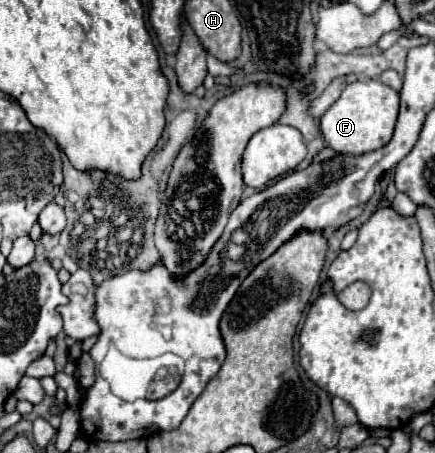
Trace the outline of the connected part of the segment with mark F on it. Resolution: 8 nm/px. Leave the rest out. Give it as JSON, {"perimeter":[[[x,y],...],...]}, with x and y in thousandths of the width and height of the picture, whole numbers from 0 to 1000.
{"perimeter":[[[821,177],[802,185],[779,212],[779,221],[738,256],[733,283],[743,309],[761,331],[793,340],[834,340],[871,331],[880,327],[880,318],[890,318],[890,309],[899,309],[913,247],[917,247],[917,208],[903,194],[867,177],[844,181]]]}

